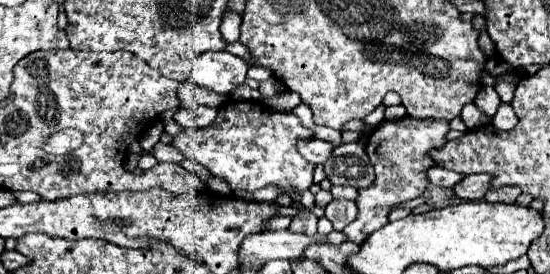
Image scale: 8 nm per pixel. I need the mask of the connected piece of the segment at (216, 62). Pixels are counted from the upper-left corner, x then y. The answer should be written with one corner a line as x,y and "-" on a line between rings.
206,51
194,59
190,79
220,95
228,95
232,89
244,83
246,71
246,61
232,53

